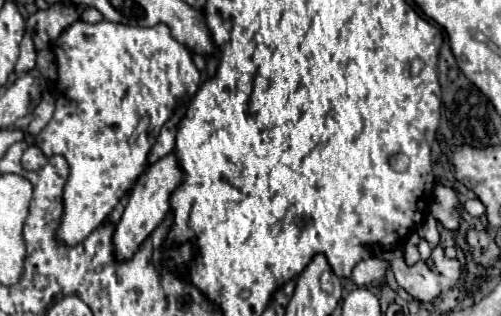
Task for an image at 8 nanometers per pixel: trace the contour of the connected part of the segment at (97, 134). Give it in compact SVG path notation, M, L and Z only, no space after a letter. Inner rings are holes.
M75 21L57 37L53 53L57 61L57 105L53 119L41 131L41 141L35 137L35 145L47 157L63 155L69 163L71 173L63 191L63 215L55 239L73 247L103 225L105 217L113 211L131 183L145 171L147 153L157 141L161 127L171 117L181 97L193 95L199 89L201 77L191 53L171 35L165 23L131 27L111 21L99 21L95 25ZM143 119L147 119L147 127L141 127Z

